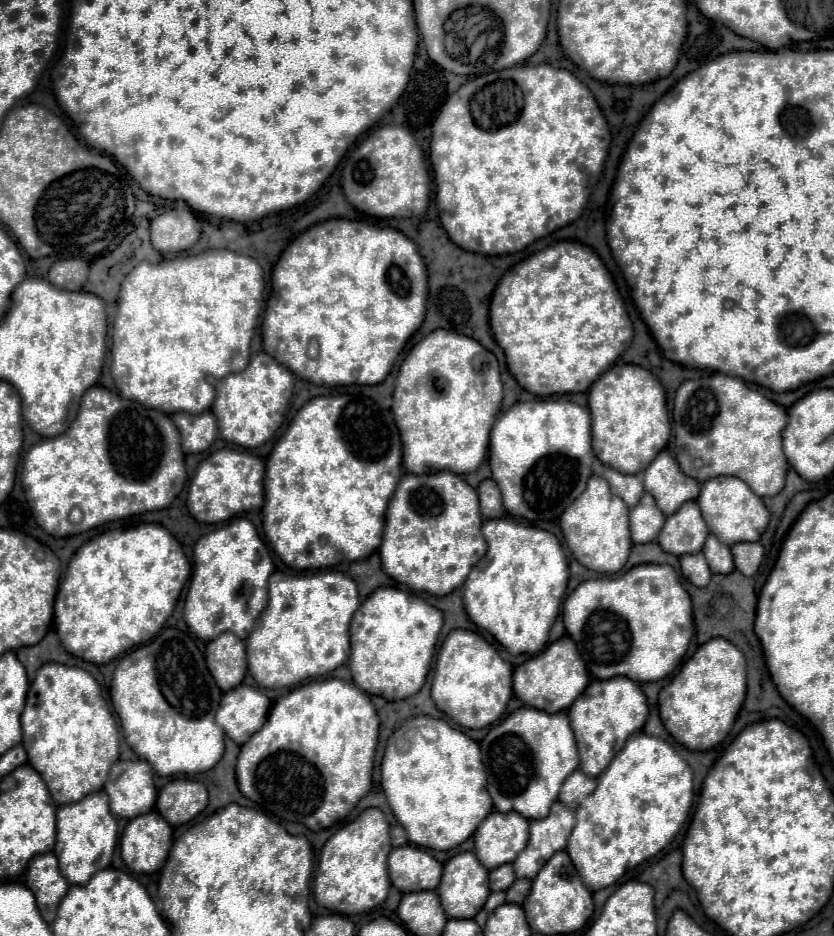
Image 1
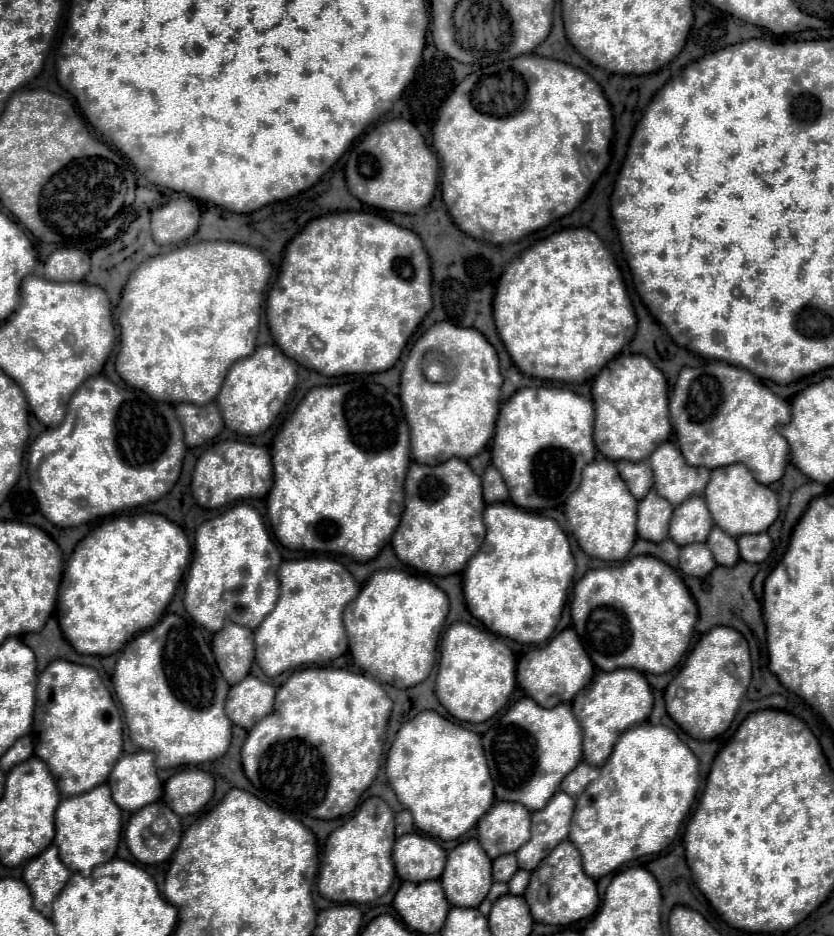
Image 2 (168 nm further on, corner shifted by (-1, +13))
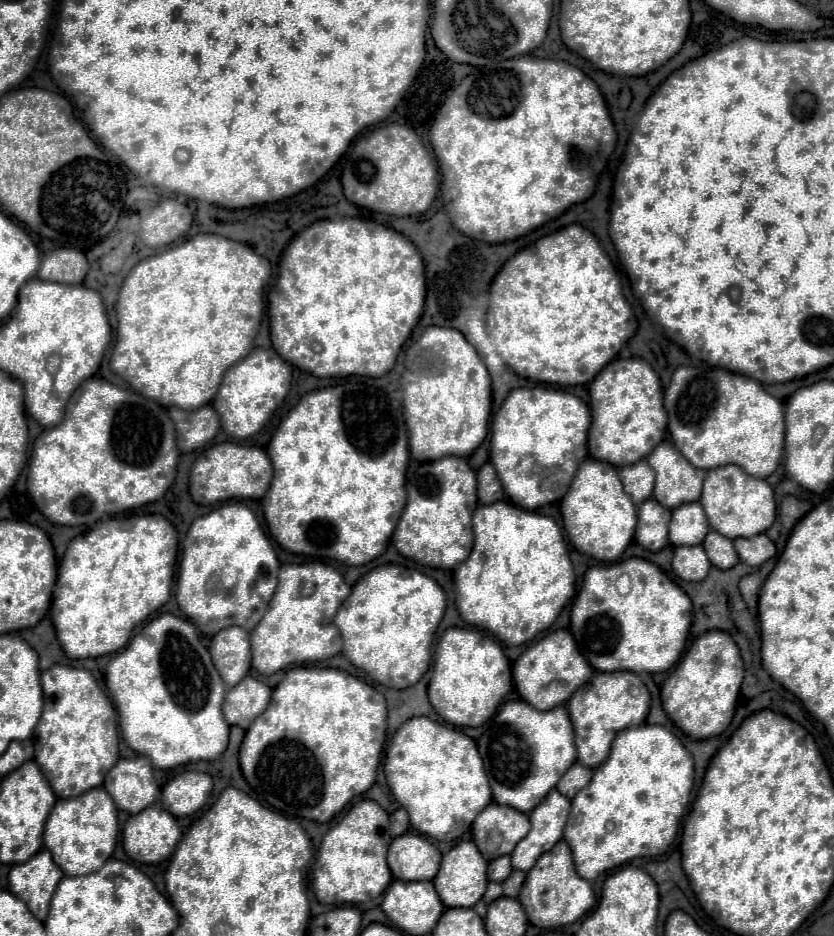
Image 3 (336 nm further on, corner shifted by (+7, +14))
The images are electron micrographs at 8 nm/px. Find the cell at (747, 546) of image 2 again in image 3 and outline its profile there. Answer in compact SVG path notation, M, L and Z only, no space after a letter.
M757 534L753 538L737 538L735 548L737 548L741 562L745 562L749 566L759 566L765 560L773 558L777 552L775 544L765 534Z

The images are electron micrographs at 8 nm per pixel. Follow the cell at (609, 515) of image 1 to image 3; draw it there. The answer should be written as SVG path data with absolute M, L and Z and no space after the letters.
M587 458L577 476L571 482L563 502L561 502L563 526L569 534L571 544L585 554L591 554L603 562L615 562L621 558L629 542L633 540L633 528L637 526L637 510L629 494L621 488L617 468L601 460Z

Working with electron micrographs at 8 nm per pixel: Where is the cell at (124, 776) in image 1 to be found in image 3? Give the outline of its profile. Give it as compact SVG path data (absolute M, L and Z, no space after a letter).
M145 756L119 760L105 776L103 788L113 796L119 810L137 814L159 800L159 786L151 760Z

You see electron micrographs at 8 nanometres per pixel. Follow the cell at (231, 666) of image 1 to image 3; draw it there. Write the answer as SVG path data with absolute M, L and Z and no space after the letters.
M239 626L223 628L211 642L211 656L227 688L237 686L251 668L249 632Z

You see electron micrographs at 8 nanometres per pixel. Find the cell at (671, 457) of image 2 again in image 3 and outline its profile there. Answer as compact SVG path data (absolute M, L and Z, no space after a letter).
M661 442L647 456L647 462L657 474L653 490L657 502L667 508L677 508L685 502L699 500L701 484L707 472L689 464L689 460L673 444Z

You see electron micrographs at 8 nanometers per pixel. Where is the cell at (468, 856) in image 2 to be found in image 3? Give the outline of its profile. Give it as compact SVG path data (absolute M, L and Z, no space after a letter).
M471 840L459 842L457 846L453 846L443 856L441 870L439 870L439 874L435 876L433 882L435 882L437 894L441 896L441 902L447 908L455 908L455 906L471 908L485 894L485 888L487 888L487 860L481 856L481 852L477 850L477 846Z

